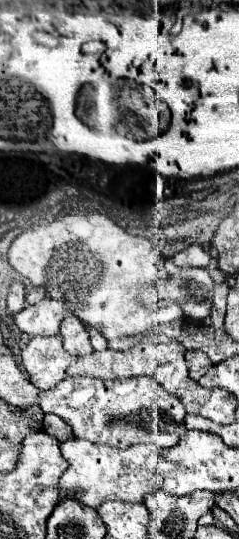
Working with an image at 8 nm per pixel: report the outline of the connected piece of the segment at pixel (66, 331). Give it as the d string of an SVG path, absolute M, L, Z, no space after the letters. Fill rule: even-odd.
M68 315L62 321L60 333L64 337L64 349L72 355L86 355L92 353L92 345L88 339L88 331L86 327L82 327L80 319L76 319L74 315Z

